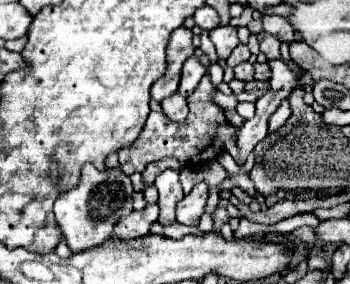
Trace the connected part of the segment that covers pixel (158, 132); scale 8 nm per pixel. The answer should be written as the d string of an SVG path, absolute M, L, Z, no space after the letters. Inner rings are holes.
M204 76L202 82L198 84L198 88L188 96L190 114L184 122L172 122L164 112L150 112L140 136L130 146L126 146L118 152L122 172L124 174L144 172L146 164L166 158L166 156L180 158L180 162L186 166L200 166L202 162L216 158L220 154L220 150L224 152L224 150L230 150L232 146L236 146L232 142L234 126L226 120L224 110L220 106L216 106L210 98L210 94L214 90L216 88L210 84L210 78Z

